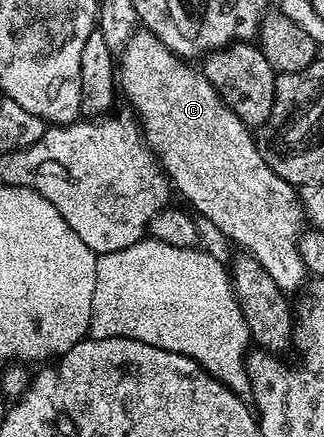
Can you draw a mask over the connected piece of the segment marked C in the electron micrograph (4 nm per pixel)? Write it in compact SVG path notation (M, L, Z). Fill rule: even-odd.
M138 30L120 53L120 88L126 91L127 98L134 106L133 111L140 121L144 139L166 173L173 191L177 195L179 192L190 202L189 207L195 213L208 218L238 248L242 247L239 249L243 253L254 256L256 262L268 270L272 282L276 282L282 292L293 294L308 280L298 249L298 237L304 231L304 213L299 193L295 185L284 182L284 178L280 178L280 174L276 174L276 170L264 162L257 139L253 135L250 137L251 129L240 118L236 118L236 114L232 114L206 75L194 67L193 63L168 50L160 38L145 30Z

